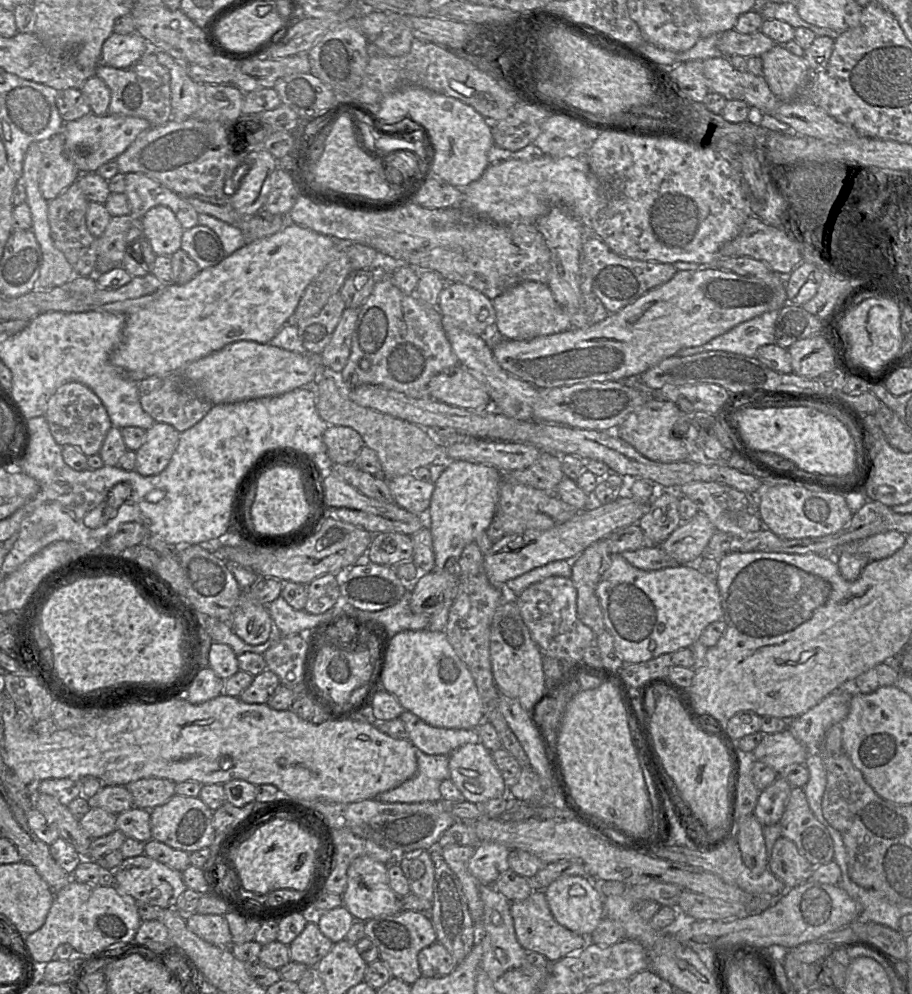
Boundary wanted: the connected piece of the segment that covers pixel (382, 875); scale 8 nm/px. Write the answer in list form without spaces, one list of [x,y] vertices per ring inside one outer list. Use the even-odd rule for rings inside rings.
[[[369,856],[354,859],[347,871],[346,889],[342,896],[342,903],[353,915],[355,920],[367,920],[391,916],[403,910],[400,896],[390,886],[388,865]]]

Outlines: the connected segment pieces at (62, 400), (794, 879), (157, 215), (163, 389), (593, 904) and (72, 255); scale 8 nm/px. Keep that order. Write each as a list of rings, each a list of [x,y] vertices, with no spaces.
[[[79,382],[61,385],[48,401],[45,413],[51,434],[60,445],[72,445],[87,457],[98,454],[103,441],[113,426],[100,398]]]
[[[784,836],[776,840],[769,856],[768,869],[787,889],[808,881],[814,868],[815,866],[799,853],[791,840]]]
[[[158,205],[149,209],[141,218],[141,223],[143,236],[156,256],[171,256],[181,249],[184,229],[168,207]]]
[[[173,371],[166,375],[156,375],[143,379],[138,383],[140,404],[155,422],[162,422],[173,426],[178,432],[193,427],[214,406],[196,394],[183,377],[182,371]]]
[[[562,876],[544,889],[554,919],[563,927],[589,938],[604,917],[603,896],[590,877]]]
[[[76,181],[48,202],[48,221],[53,243],[64,254],[75,275],[79,276],[94,276],[97,260],[97,238],[90,234],[86,226],[88,203]]]

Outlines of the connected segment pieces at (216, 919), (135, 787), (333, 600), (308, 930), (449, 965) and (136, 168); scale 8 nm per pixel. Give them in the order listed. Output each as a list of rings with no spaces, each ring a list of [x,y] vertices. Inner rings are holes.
[[[193,913],[185,915],[185,921],[193,933],[213,945],[230,949],[233,944],[224,915]]]
[[[142,778],[125,786],[133,796],[134,807],[152,810],[175,794],[176,783],[165,778]]]
[[[332,573],[315,578],[307,587],[308,597],[304,610],[310,614],[322,614],[341,602],[340,586]]]
[[[309,916],[305,928],[288,945],[290,960],[316,967],[318,962],[330,951],[333,942],[318,928],[315,917]]]
[[[438,941],[420,951],[418,963],[422,976],[433,978],[450,974],[458,965],[451,954]]]
[[[190,117],[182,122],[169,120],[164,125],[149,128],[138,135],[115,161],[120,173],[142,173],[182,197],[203,195],[221,199],[228,198],[224,193],[225,186],[228,186],[228,192],[237,187],[229,195],[234,194],[240,186],[238,182],[243,171],[239,173],[238,165],[249,153],[239,152],[246,147],[244,145],[234,150],[225,124]]]

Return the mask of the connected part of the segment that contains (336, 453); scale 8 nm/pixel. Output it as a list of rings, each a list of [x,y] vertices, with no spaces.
[[[329,426],[323,434],[326,457],[331,464],[352,464],[365,446],[361,435],[350,427]]]

